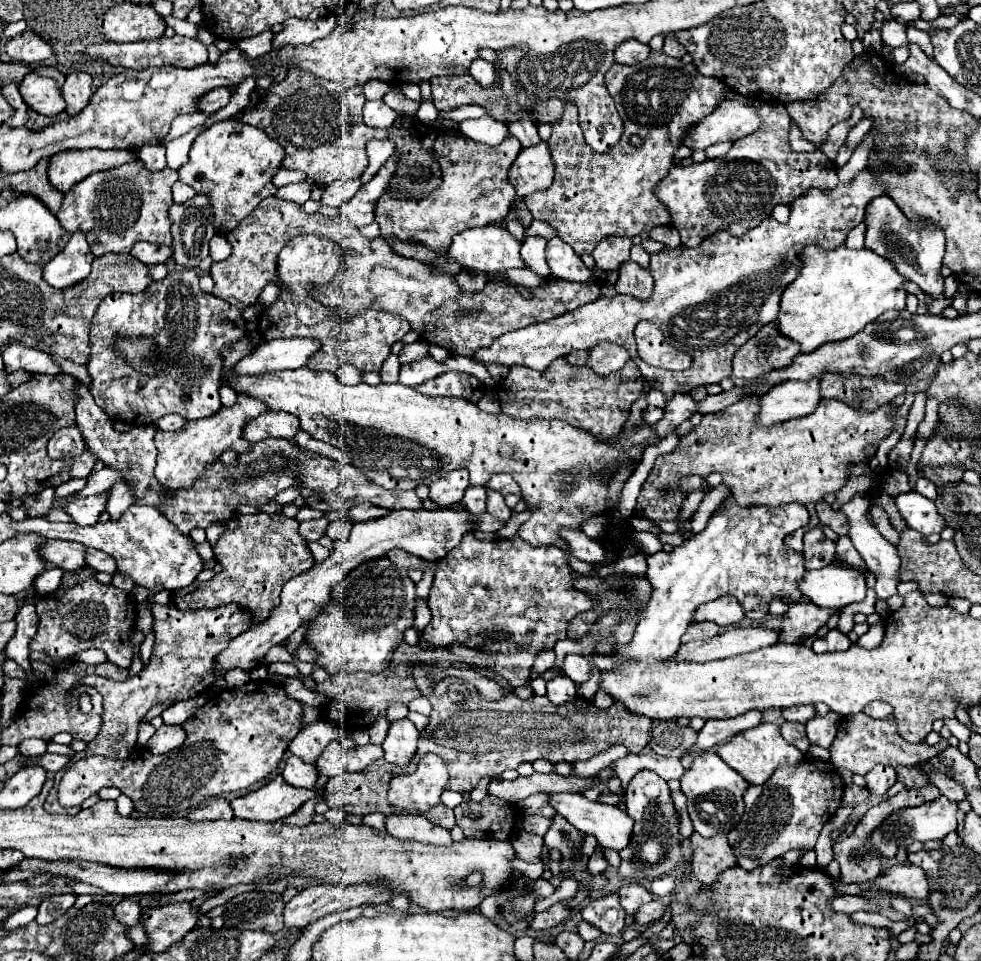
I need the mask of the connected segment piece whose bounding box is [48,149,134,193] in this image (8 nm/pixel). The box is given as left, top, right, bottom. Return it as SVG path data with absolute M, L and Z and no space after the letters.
M86 149L86 151L62 151L50 157L48 179L58 191L68 191L78 181L88 177L94 171L114 169L134 159L132 151L102 151L102 149Z

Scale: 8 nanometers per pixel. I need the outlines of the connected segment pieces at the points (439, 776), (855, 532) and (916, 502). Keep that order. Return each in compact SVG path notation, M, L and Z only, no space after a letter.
M426 753L414 773L394 775L390 781L388 803L400 811L426 813L440 803L440 795L448 785L448 769L444 759Z
M856 493L848 503L844 503L840 507L840 513L846 515L848 519L848 537L852 539L856 551L862 555L866 567L876 575L876 585L874 585L874 591L878 595L878 599L888 599L892 595L896 595L896 585L900 583L898 579L898 567L900 567L900 557L898 557L898 551L896 547L886 541L880 531L876 529L876 525L870 521L868 517L868 507L870 507L870 499L868 495L862 495L862 493Z
M916 491L896 495L894 503L896 503L902 519L906 521L906 525L910 529L916 529L922 535L940 533L946 527L944 519L936 511L934 501L926 499L924 495L920 495Z

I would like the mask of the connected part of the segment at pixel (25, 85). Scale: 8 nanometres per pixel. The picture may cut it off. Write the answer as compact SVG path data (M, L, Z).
M42 65L42 67L32 69L32 71L22 79L22 83L20 83L20 95L22 95L24 103L26 103L30 109L34 109L36 113L42 113L42 115L58 115L60 111L66 109L66 103L64 103L62 93L60 93L62 85L64 85L64 75L62 75L56 67L44 67L44 65Z

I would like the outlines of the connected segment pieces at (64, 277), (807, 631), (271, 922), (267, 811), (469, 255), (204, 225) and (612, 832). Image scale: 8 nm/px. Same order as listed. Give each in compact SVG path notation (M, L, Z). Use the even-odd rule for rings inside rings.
M76 231L76 233L72 233L66 247L44 265L42 277L52 287L64 289L64 287L76 285L78 281L88 277L92 261L94 261L94 255L90 253L84 233Z
M798 601L798 603L790 603L790 609L780 615L780 617L770 617L766 619L762 625L764 627L778 627L780 633L780 641L784 643L796 643L798 637L802 635L814 635L822 625L826 625L826 621L834 615L836 611L824 611L822 607L816 607L810 601Z
M248 891L224 903L222 919L230 927L264 929L268 933L276 933L284 925L282 911L284 911L284 903L280 893Z
M276 775L264 787L236 797L230 805L238 819L248 821L278 821L294 813L302 803L312 799L312 789L298 789L284 783L282 775Z
M498 225L466 229L458 235L454 235L452 245L448 247L446 255L448 255L448 259L456 261L464 269L484 271L484 273L506 271L506 269L512 269L512 267L524 267L524 263L520 259L520 241L514 239L504 227L498 227Z
M196 193L184 203L172 203L168 215L172 219L174 261L182 267L198 267L198 263L208 257L208 241L216 233L208 195Z
M556 793L556 795L548 795L548 803L556 809L558 815L566 817L576 829L580 829L582 833L590 833L598 839L600 847L608 847L608 849L624 849L628 845L630 833L632 833L632 819L628 817L628 813L620 811L616 805L604 805L604 803L592 803L588 801L584 795L580 793Z

